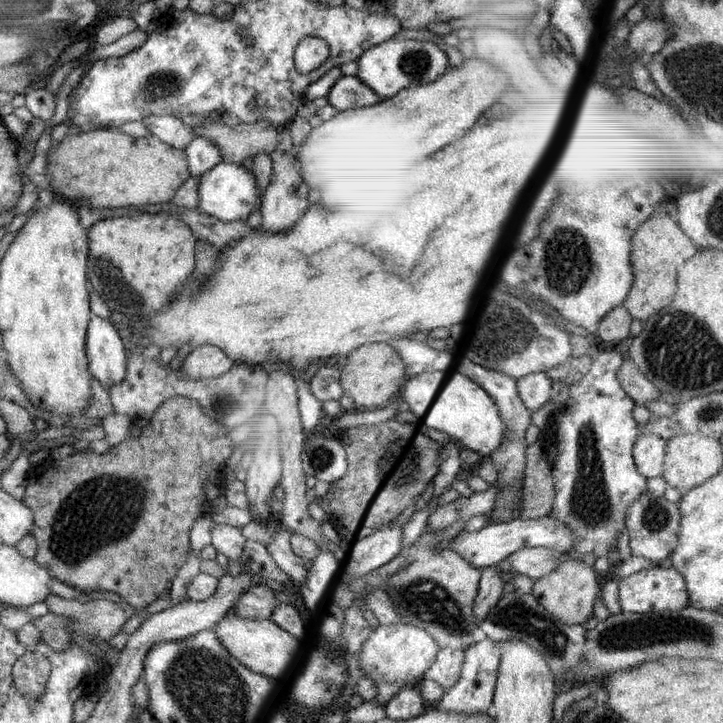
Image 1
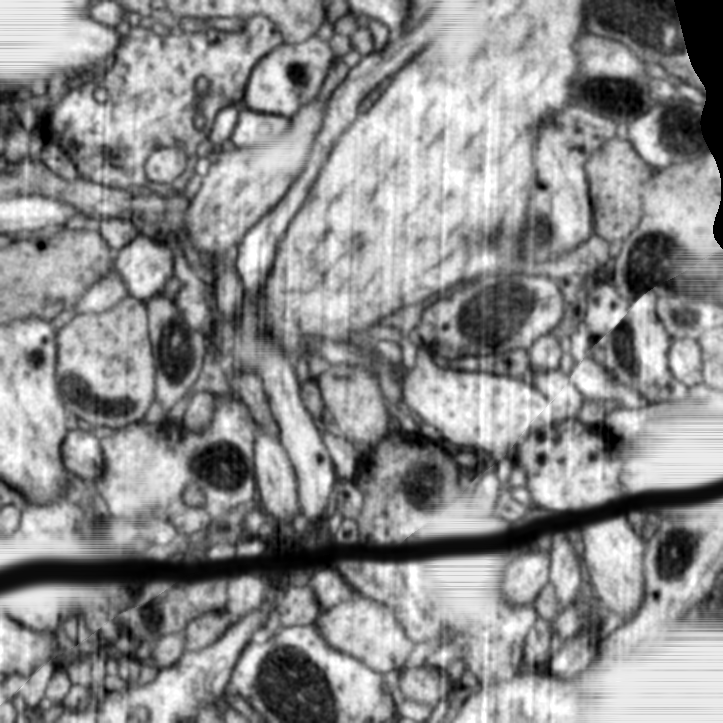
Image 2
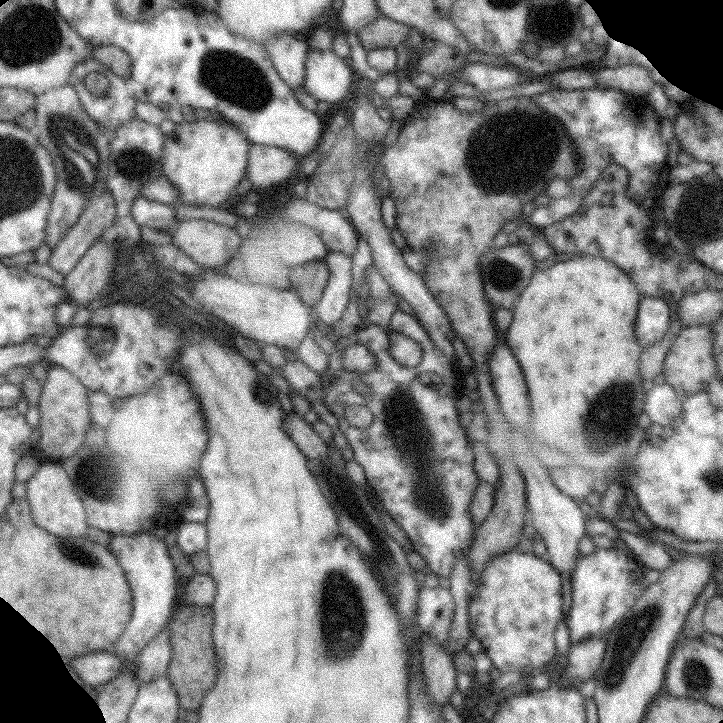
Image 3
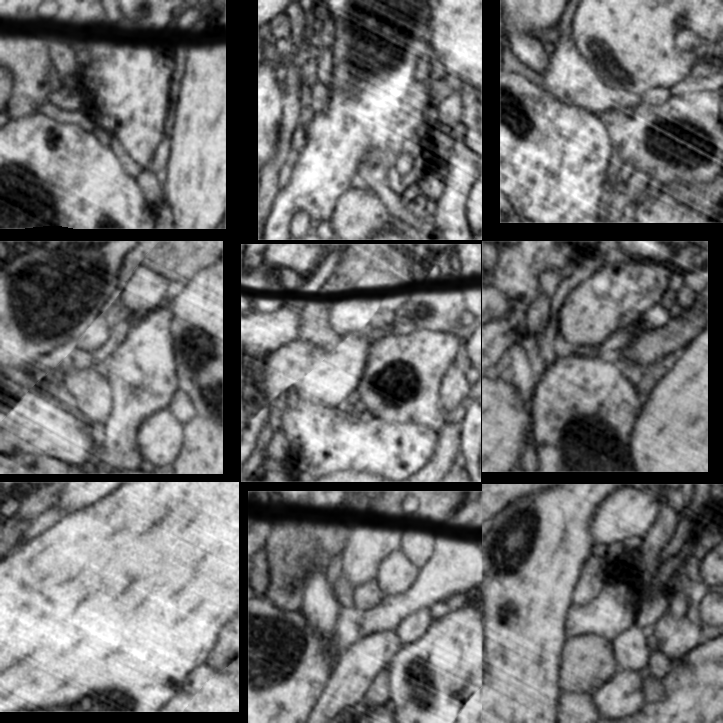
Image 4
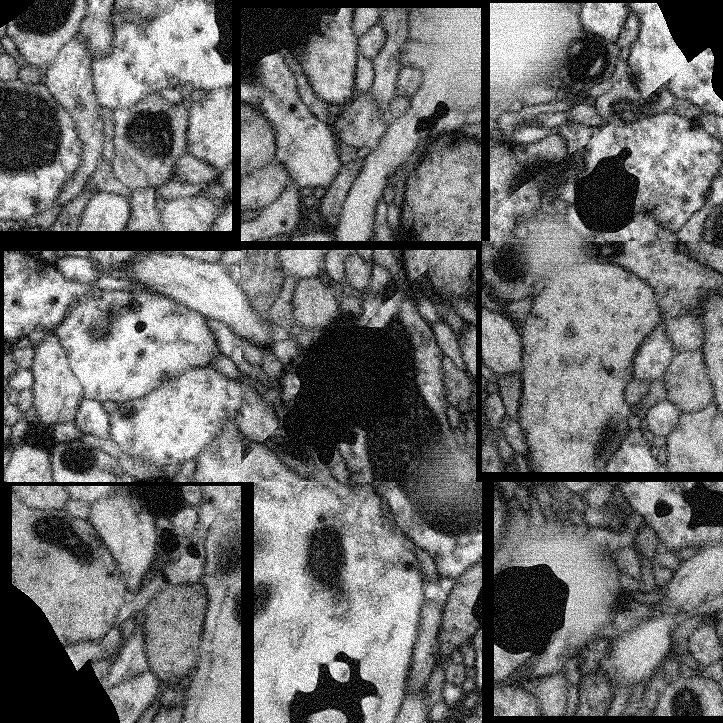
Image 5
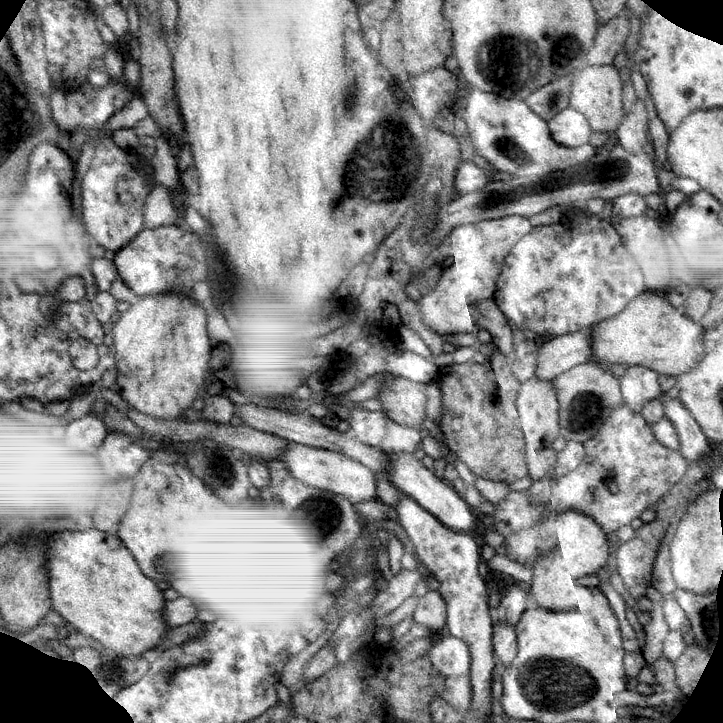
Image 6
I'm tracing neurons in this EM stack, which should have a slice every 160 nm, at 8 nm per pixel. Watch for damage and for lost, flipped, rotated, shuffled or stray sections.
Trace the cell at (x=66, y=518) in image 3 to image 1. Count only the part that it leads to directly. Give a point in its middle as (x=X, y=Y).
(x=691, y=459)

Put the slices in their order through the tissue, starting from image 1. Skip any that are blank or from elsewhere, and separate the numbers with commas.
1, 2, 6, 4, 5, 3

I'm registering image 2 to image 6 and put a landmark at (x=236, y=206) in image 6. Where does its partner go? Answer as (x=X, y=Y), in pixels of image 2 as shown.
(x=374, y=165)

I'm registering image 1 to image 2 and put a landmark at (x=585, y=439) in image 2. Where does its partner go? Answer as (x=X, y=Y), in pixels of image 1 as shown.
(x=533, y=478)

